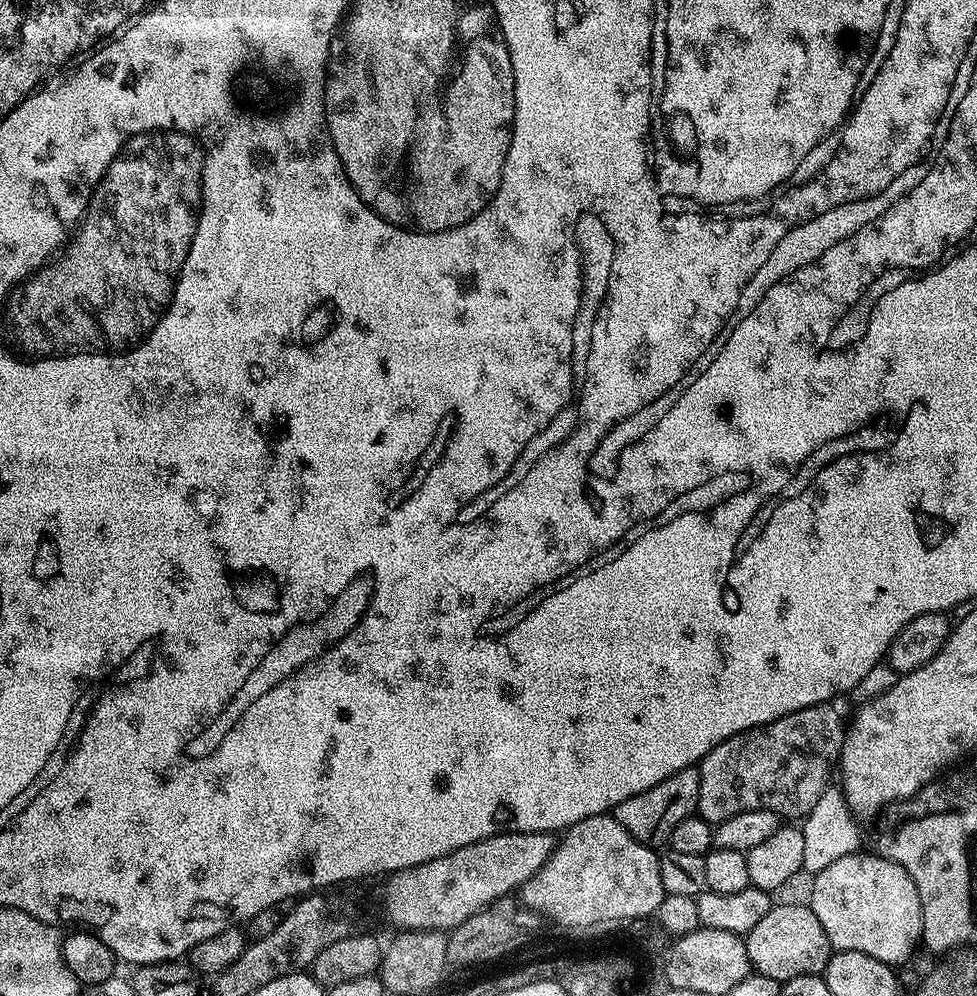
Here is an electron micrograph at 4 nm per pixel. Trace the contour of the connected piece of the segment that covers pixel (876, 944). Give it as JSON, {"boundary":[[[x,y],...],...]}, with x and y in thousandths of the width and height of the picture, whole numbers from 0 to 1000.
{"boundary":[[[873,857],[858,861],[845,873],[832,879],[829,911],[837,918],[841,934],[858,956],[878,954],[914,970],[925,968],[943,947],[944,910],[940,894],[921,867],[900,857]]]}

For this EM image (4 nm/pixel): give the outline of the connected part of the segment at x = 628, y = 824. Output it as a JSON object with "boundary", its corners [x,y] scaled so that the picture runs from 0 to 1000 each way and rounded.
{"boundary":[[[709,769],[694,773],[694,777],[686,777],[682,785],[673,785],[673,789],[665,789],[665,793],[657,793],[657,797],[649,797],[641,801],[628,812],[631,824],[655,847],[664,849],[683,848],[686,837],[698,821],[712,815],[714,805],[714,789],[716,788],[716,772]]]}

